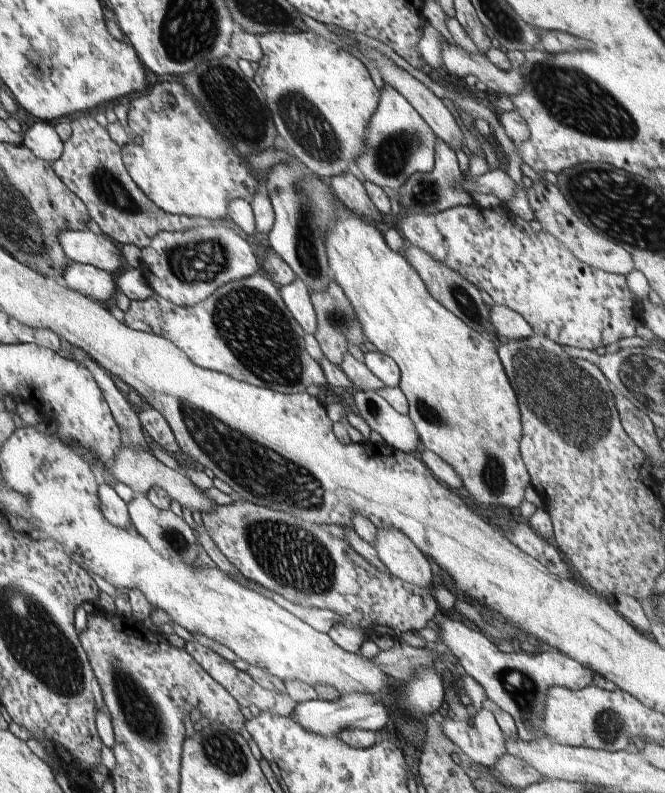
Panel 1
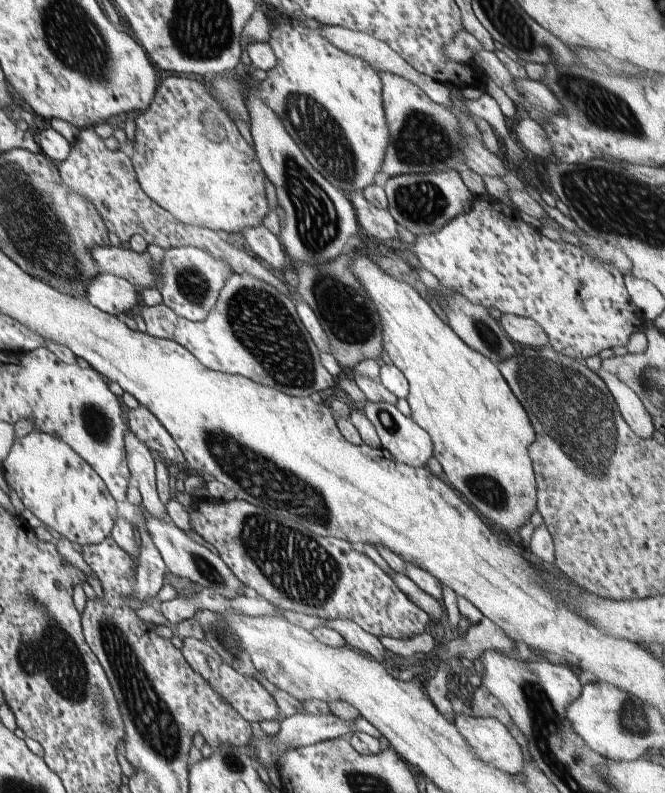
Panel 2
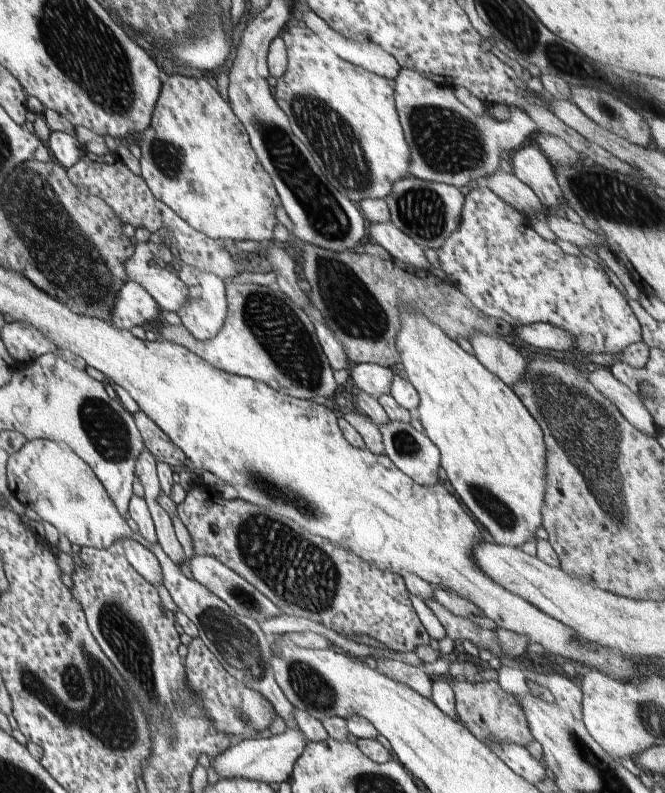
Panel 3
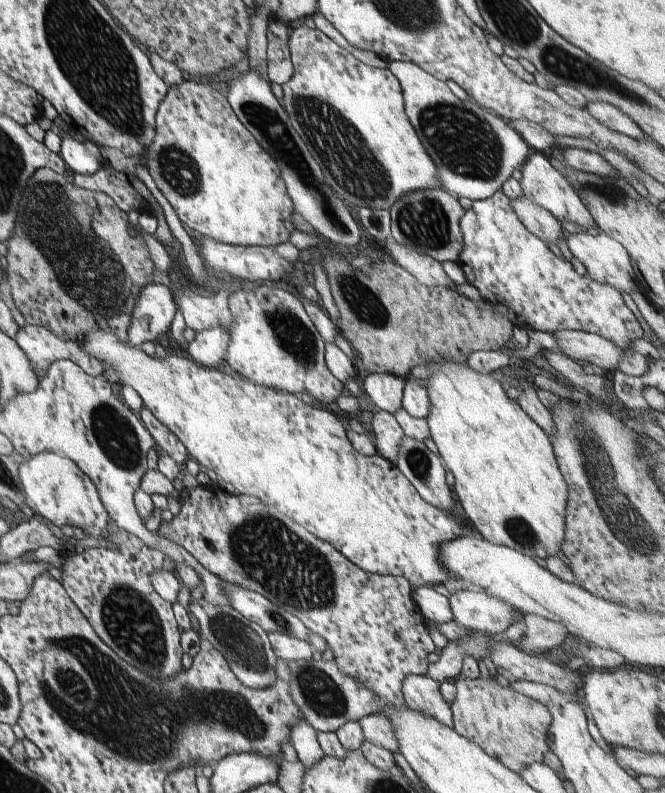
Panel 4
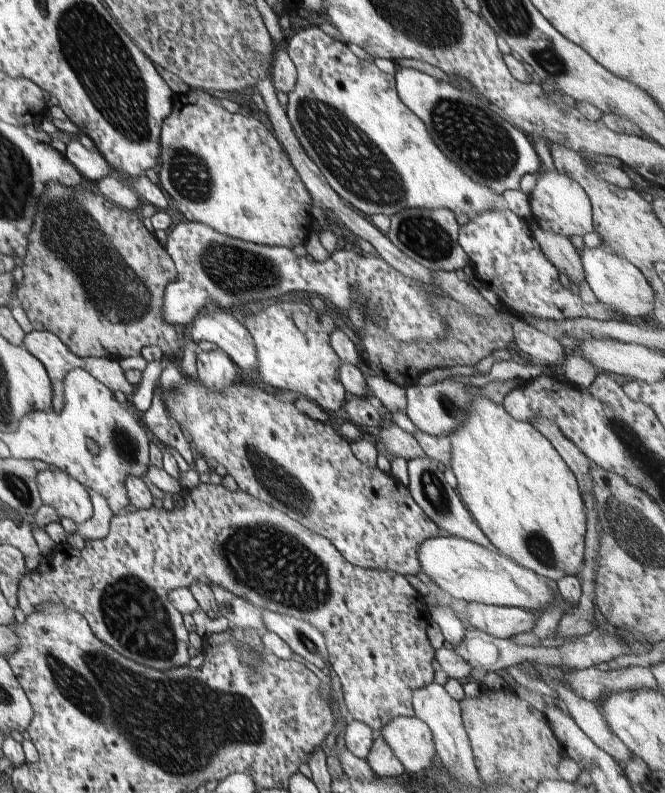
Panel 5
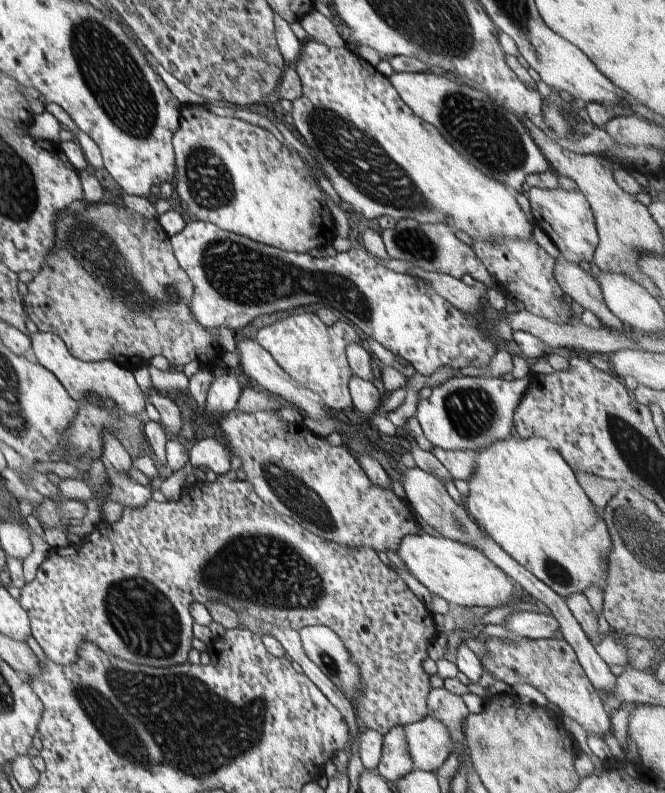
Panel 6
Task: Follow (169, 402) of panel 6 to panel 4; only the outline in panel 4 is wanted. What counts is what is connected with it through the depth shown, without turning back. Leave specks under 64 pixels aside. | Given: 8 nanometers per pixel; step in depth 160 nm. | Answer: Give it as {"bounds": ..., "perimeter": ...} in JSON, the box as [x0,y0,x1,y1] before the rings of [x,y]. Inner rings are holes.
{"bounds":[138,406,190,467],"perimeter":[[[146,406],[138,412],[139,418],[143,422],[146,430],[154,437],[159,453],[166,453],[171,456],[179,466],[184,467],[190,454],[182,441],[165,425],[152,414],[152,411]]]}

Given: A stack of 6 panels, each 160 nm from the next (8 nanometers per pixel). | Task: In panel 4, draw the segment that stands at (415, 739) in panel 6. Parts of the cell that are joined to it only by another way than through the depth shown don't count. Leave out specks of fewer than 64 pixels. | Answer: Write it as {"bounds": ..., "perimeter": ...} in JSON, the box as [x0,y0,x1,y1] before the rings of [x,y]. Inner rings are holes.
{"bounds":[359,713,399,752],"perimeter":[[[372,713],[359,719],[359,723],[366,741],[390,752],[399,752],[399,742],[388,715]]]}

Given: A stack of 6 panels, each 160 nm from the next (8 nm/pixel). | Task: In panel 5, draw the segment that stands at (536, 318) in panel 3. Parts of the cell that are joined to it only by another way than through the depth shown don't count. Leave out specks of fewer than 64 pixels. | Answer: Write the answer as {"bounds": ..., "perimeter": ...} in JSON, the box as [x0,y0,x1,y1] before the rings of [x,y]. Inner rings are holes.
{"bounds":[459,205,620,321],"perimeter":[[[505,205],[496,206],[459,227],[459,243],[470,257],[471,266],[478,278],[499,296],[500,302],[516,316],[528,313],[541,319],[557,321],[591,318],[607,321],[620,319],[603,302],[588,305],[560,283],[558,269],[545,257],[530,225],[510,211]]]}

